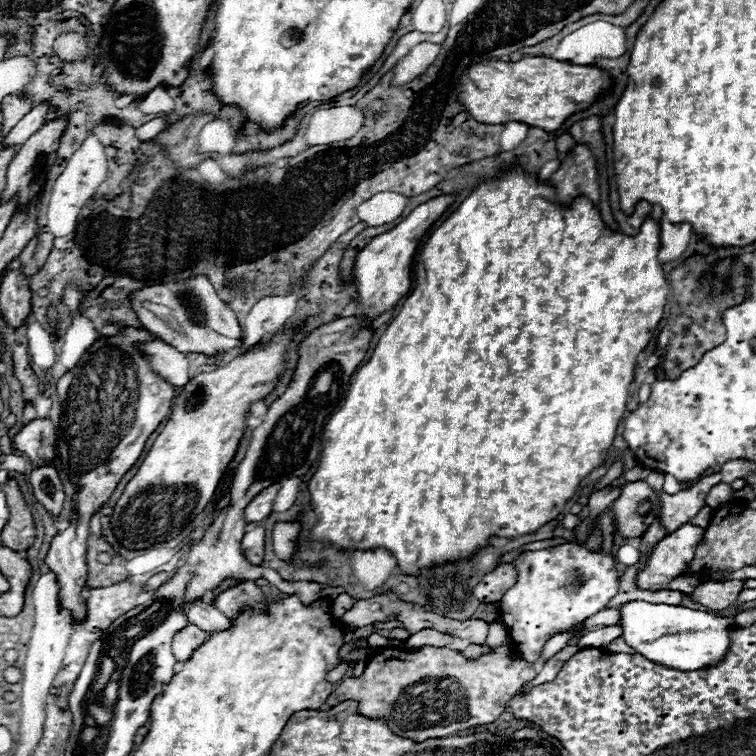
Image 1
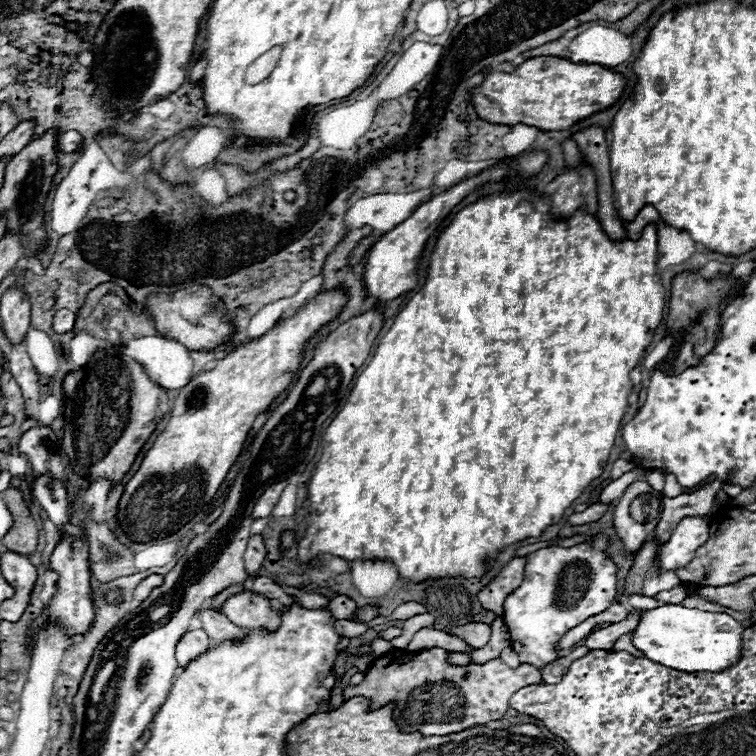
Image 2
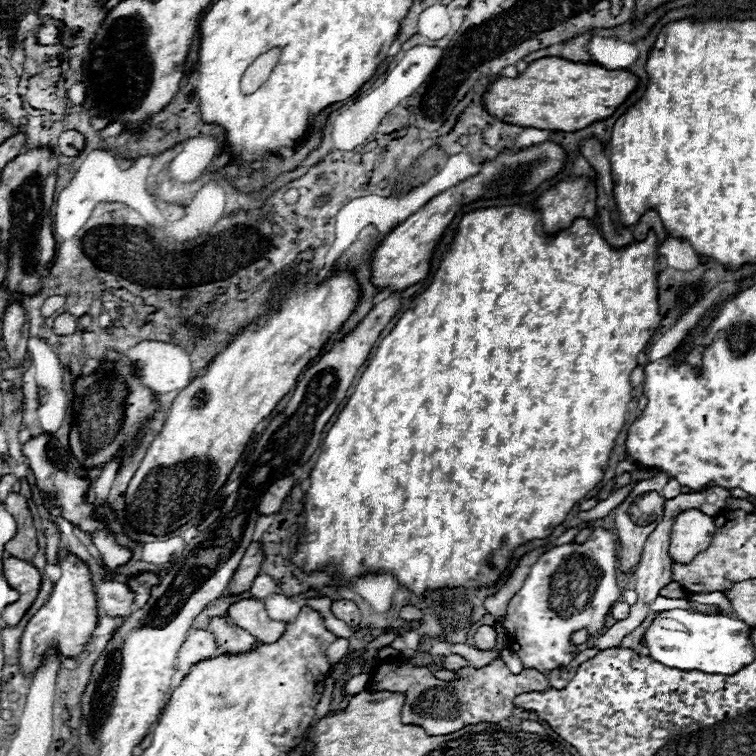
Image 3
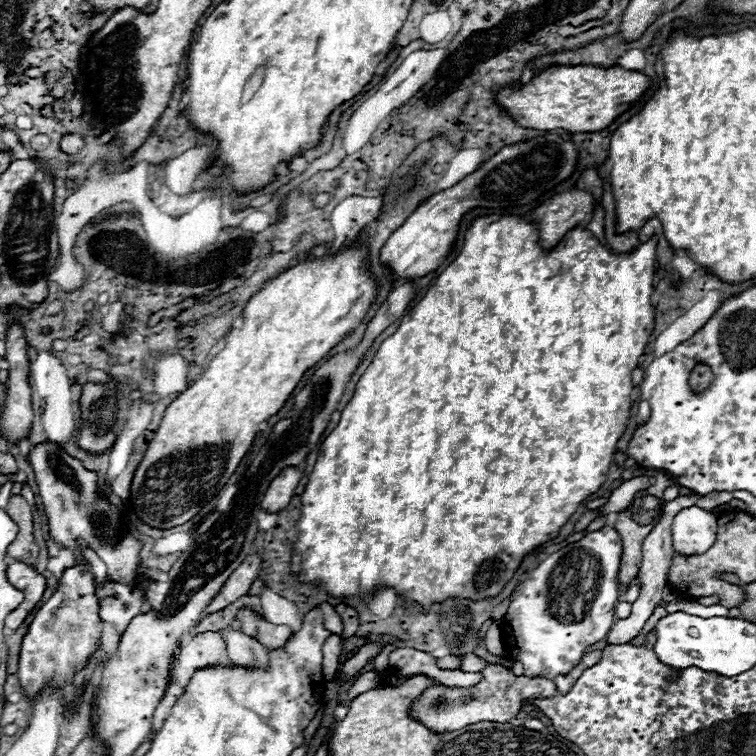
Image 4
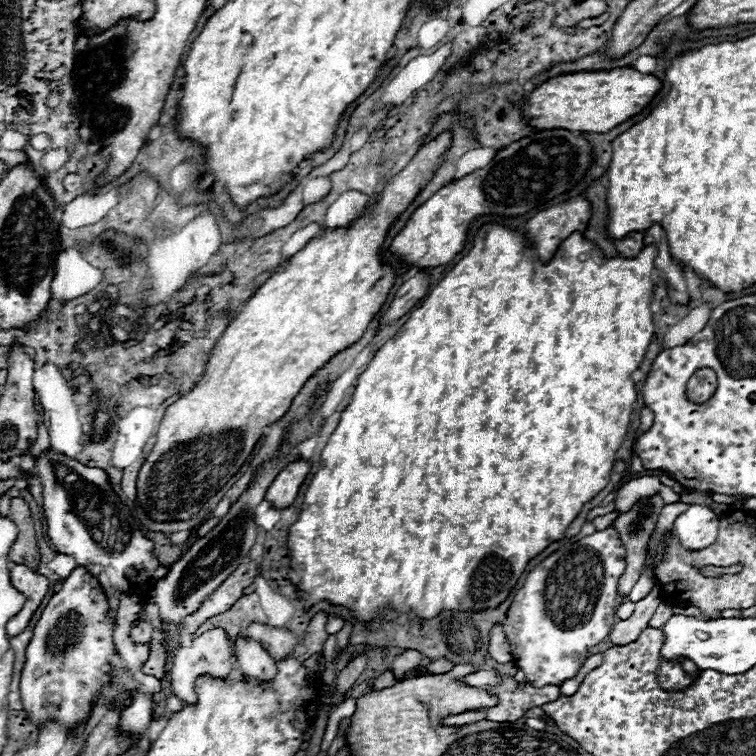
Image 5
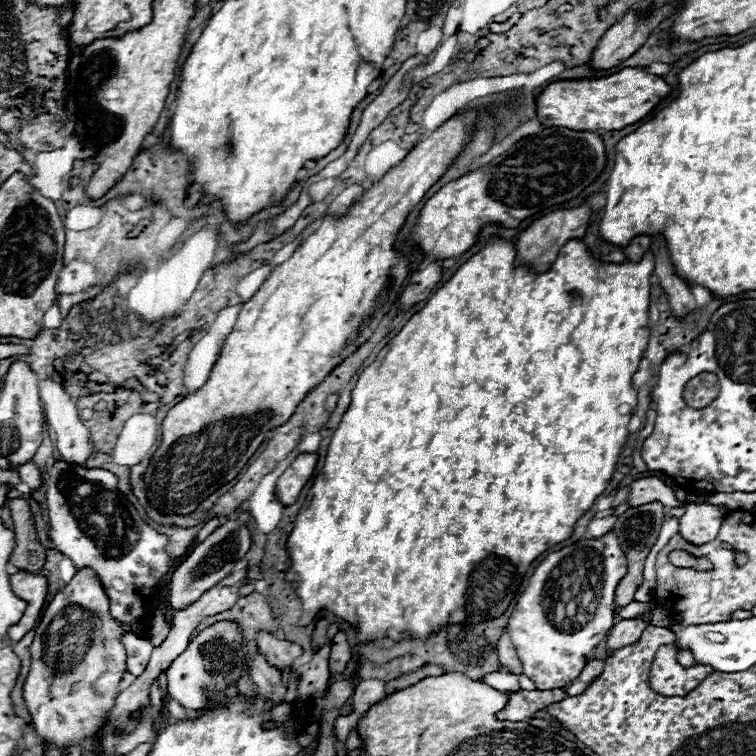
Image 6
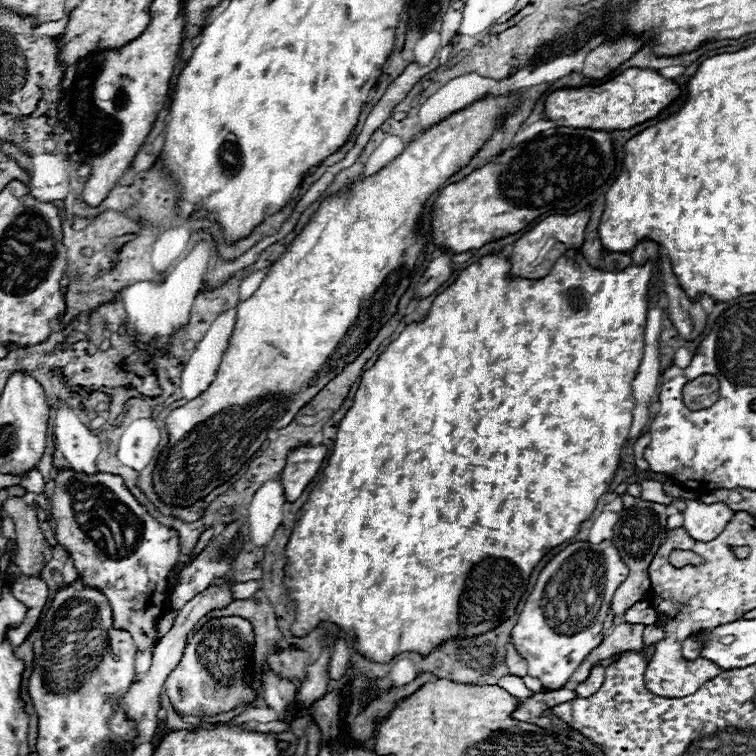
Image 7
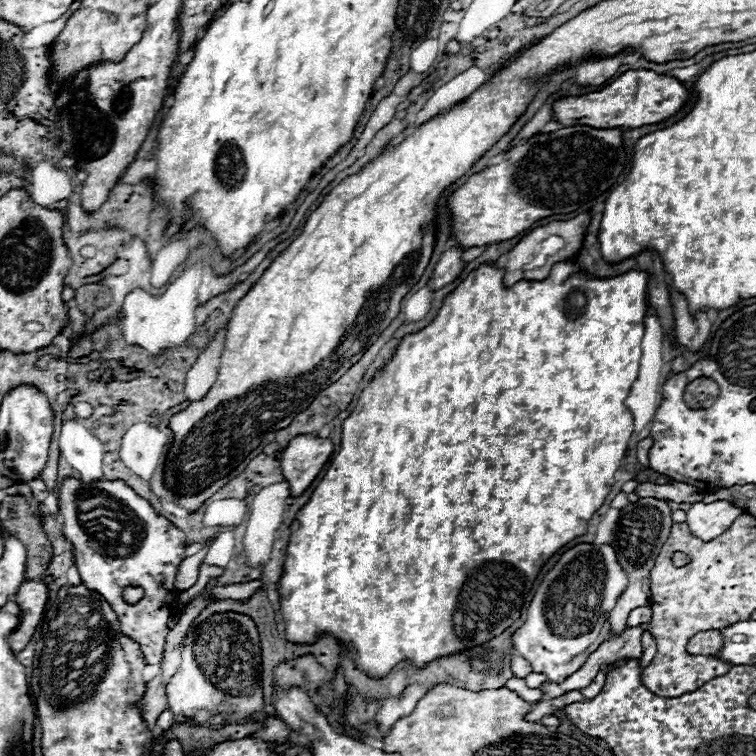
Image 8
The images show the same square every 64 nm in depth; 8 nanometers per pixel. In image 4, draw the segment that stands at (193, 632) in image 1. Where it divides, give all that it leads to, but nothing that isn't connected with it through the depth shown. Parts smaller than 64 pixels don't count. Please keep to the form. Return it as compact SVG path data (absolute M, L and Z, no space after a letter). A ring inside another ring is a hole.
M202 632L192 636L192 640L180 648L174 664L174 678L182 688L186 688L190 676L196 668L204 668L224 660L224 640L218 632Z

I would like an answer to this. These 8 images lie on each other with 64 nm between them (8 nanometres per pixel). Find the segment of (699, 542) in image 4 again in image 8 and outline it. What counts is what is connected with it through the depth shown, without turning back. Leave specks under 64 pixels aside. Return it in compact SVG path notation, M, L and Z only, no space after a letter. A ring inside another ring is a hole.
M718 500L718 502L710 502L710 504L694 502L690 506L690 510L686 512L686 524L688 524L692 536L708 542L708 540L714 540L716 536L720 536L742 512L744 510L734 508L726 500Z

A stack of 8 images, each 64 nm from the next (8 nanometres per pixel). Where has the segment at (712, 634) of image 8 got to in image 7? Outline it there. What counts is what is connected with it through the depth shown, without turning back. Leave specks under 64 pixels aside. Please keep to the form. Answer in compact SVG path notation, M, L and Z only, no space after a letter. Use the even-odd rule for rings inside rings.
M686 638L682 644L682 656L686 660L696 660L700 654L700 644L694 638Z

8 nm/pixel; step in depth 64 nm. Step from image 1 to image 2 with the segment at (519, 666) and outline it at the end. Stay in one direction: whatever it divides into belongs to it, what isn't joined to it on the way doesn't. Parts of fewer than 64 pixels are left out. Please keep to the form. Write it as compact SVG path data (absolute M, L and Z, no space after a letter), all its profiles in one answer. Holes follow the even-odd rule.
M428 648L418 654L406 654L402 650L390 650L388 654L380 656L366 672L364 680L356 686L346 686L342 690L344 700L350 700L354 696L364 696L370 700L370 710L378 710L390 702L396 704L392 710L392 718L398 724L400 732L420 732L422 736L448 736L454 732L462 732L470 726L486 724L500 720L506 710L510 708L508 700L514 692L518 692L524 686L530 684L542 684L540 680L540 670L534 668L532 664L520 664L518 668L510 668L504 664L500 658L488 660L484 664L466 664L466 666L454 666L450 664L450 652L442 648Z

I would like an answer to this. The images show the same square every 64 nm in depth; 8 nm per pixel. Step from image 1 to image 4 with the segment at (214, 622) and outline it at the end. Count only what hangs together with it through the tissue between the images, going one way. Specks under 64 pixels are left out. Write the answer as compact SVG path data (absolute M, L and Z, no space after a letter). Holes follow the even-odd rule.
M224 628L220 630L220 634L226 642L226 656L230 662L240 666L264 666L268 662L268 650L256 638L250 638L234 628Z

